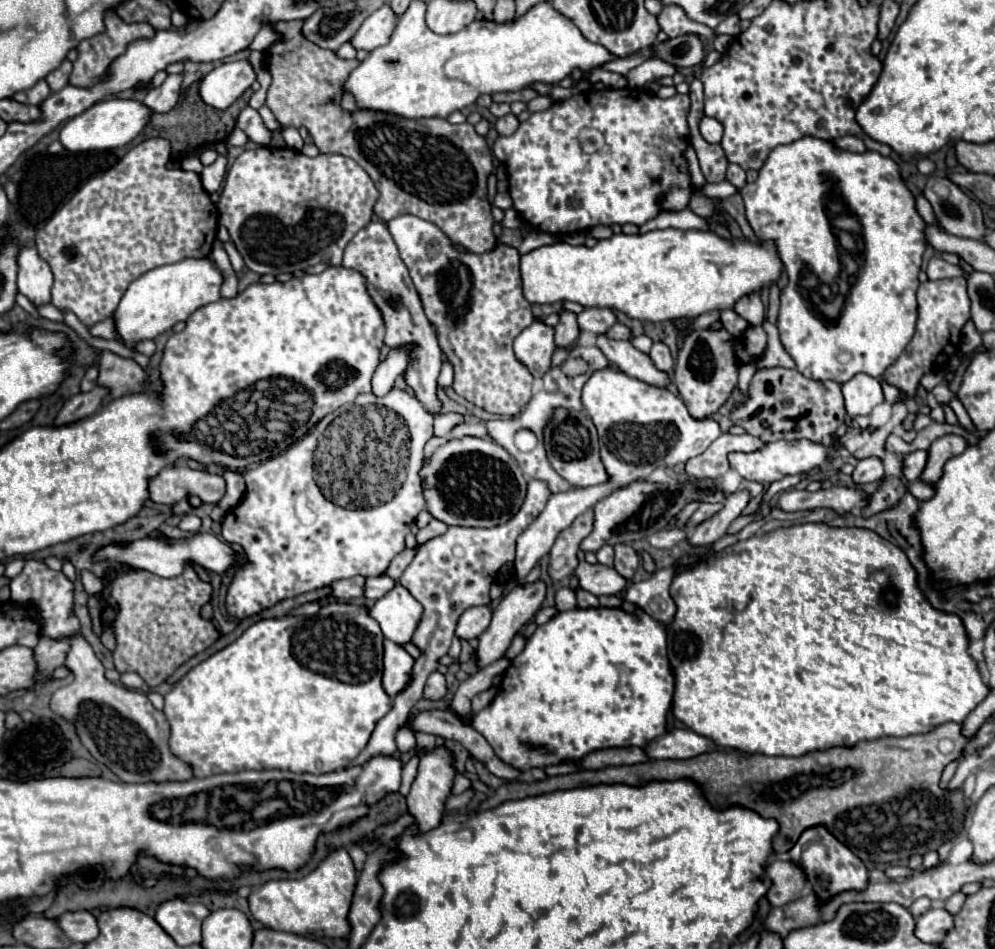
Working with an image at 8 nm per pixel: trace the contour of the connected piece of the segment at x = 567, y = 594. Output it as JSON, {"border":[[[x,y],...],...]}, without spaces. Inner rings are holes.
{"border":[[[558,588],[554,594],[554,600],[556,600],[558,610],[572,610],[576,606],[574,590],[570,590],[570,588]]]}

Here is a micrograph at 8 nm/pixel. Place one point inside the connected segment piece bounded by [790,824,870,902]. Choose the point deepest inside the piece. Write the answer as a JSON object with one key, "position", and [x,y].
{"position":[831,868]}

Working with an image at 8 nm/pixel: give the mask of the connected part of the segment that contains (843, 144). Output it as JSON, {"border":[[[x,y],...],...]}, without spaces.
{"border":[[[842,136],[842,138],[832,140],[832,142],[834,142],[838,148],[850,150],[850,152],[864,152],[864,150],[866,150],[864,142],[862,142],[858,136]]]}

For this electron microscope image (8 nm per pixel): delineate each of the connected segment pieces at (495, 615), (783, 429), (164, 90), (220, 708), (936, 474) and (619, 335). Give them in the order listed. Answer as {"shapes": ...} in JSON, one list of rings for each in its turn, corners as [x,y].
{"shapes":[[[[534,582],[530,586],[524,588],[514,588],[510,590],[506,596],[502,596],[500,604],[494,608],[492,612],[492,622],[486,628],[486,632],[478,638],[478,648],[476,648],[476,666],[482,670],[486,666],[490,666],[492,662],[500,660],[506,650],[512,644],[512,638],[526,626],[526,622],[530,622],[534,618],[534,614],[540,610],[540,604],[546,596],[546,584],[544,582]]],[[[760,368],[756,370],[742,404],[732,408],[730,420],[762,442],[810,440],[822,444],[844,424],[846,408],[838,382],[810,380],[798,370],[788,368]]],[[[168,74],[166,82],[160,88],[148,90],[148,94],[144,96],[142,104],[146,108],[150,108],[154,114],[170,112],[176,106],[176,102],[178,102],[180,84],[182,84],[182,76],[180,74]]],[[[328,602],[320,608],[316,616],[290,616],[284,620],[260,620],[252,624],[238,640],[234,640],[224,650],[212,654],[208,660],[192,668],[176,686],[172,692],[166,694],[164,714],[170,724],[170,750],[174,756],[178,756],[182,762],[186,762],[196,778],[206,778],[212,774],[222,772],[240,772],[240,770],[290,770],[290,772],[312,772],[312,774],[324,774],[338,768],[346,768],[358,752],[368,744],[370,734],[376,726],[376,722],[392,708],[392,698],[382,688],[382,632],[378,628],[376,620],[370,620],[364,606],[352,606],[344,602]]],[[[954,434],[934,440],[934,444],[928,448],[928,460],[926,460],[926,468],[920,476],[920,480],[926,484],[934,484],[934,480],[938,480],[942,476],[944,462],[952,456],[962,454],[966,446],[968,446],[966,440],[960,436],[954,436]]],[[[614,324],[612,328],[608,328],[606,336],[612,338],[612,340],[630,340],[630,330],[622,324]]]]}

